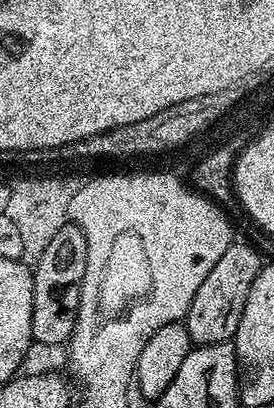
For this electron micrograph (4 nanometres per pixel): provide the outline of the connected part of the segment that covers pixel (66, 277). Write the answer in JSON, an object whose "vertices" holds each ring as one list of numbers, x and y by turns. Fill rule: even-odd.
{"vertices":[[66,223,52,236,46,250,35,258,31,335,41,345,64,346,72,335,81,302,81,280,87,267,87,239,78,225]]}

